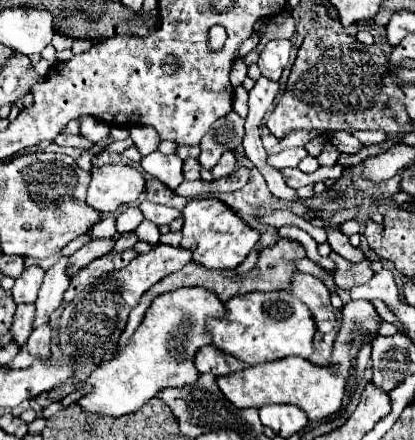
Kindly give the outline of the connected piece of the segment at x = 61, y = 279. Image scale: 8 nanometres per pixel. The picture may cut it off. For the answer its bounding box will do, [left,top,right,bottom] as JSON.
[32,258,70,328]

